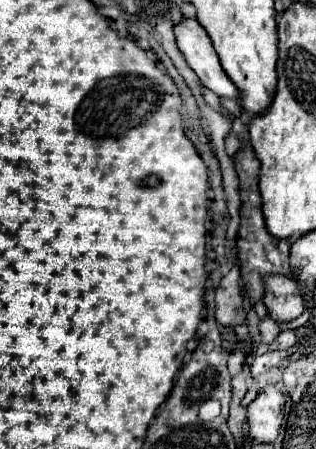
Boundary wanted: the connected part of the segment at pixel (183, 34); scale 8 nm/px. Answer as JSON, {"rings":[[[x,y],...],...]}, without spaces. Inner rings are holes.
{"rings":[[[184,17],[178,25],[174,25],[174,35],[188,67],[200,77],[204,87],[220,97],[238,99],[238,89],[224,73],[216,49],[212,47],[210,37],[200,23],[194,17]]]}

